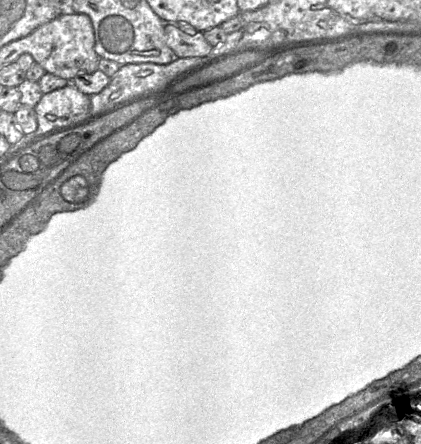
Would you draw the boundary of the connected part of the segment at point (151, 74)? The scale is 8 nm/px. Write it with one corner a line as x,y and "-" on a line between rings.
243,28
239,31
228,33
226,42
219,47
213,47
207,56
177,58
168,64
138,63
122,65
113,77
111,77
109,84
102,91
90,95
90,117
97,117
122,104
162,91
184,74
200,67
217,56
234,50
242,38
242,35

